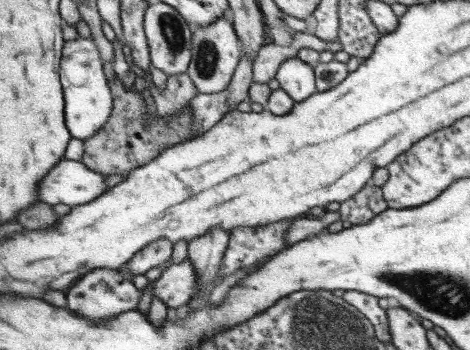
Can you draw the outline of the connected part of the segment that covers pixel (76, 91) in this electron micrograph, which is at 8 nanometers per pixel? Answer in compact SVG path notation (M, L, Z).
M91 35L90 38L80 37L74 40L65 42L64 57L61 60L61 82L64 86L65 93L65 116L69 130L73 137L86 141L88 138L99 133L105 125L108 124L109 118L112 116L114 109L114 96L112 87L109 86L105 70L103 70L104 59L101 58L101 50L95 38Z

